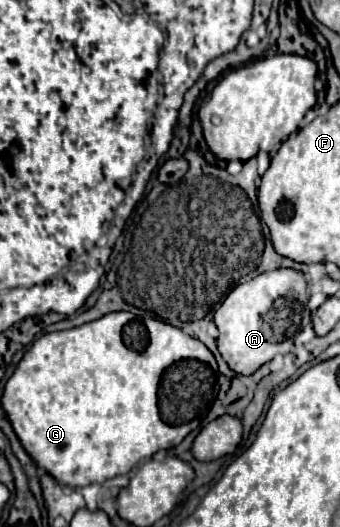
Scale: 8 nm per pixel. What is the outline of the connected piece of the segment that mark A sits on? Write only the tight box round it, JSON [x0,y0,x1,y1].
[214,269,308,375]

